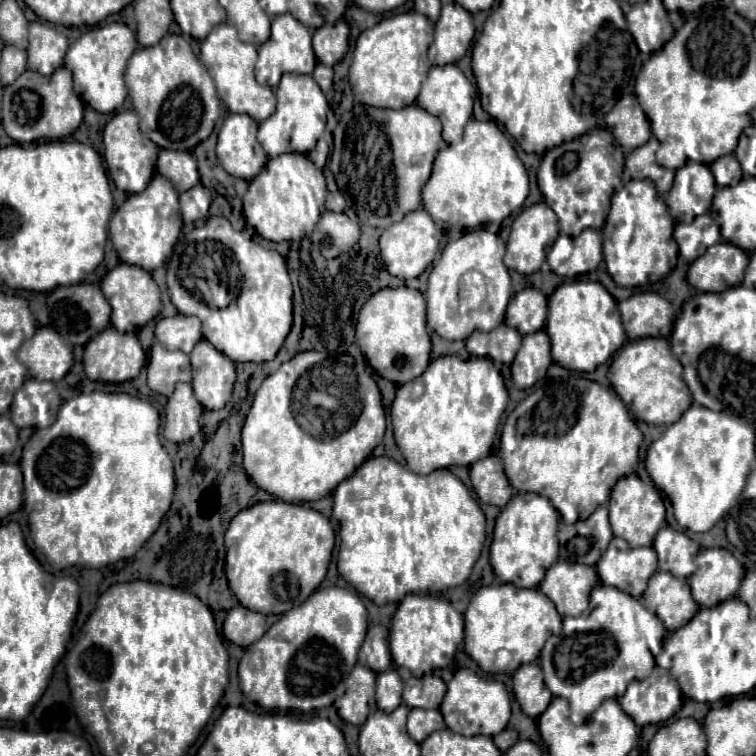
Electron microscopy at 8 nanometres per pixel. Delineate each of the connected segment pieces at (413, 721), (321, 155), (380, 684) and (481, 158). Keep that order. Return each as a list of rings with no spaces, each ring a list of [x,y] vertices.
[[[411,709],[407,719],[407,731],[409,735],[421,743],[429,733],[439,731],[445,727],[443,715],[437,709]]]
[[[319,139],[317,147],[309,153],[309,159],[311,159],[319,169],[323,169],[323,165],[325,165],[325,161],[327,161],[327,155],[329,155],[329,147],[327,147],[327,143],[325,143],[323,139]]]
[[[395,669],[383,671],[377,675],[377,705],[383,711],[395,711],[401,703],[403,681]]]
[[[469,119],[463,139],[439,151],[433,173],[421,191],[423,207],[443,229],[471,229],[485,223],[501,223],[523,207],[529,179],[509,139],[493,121]]]

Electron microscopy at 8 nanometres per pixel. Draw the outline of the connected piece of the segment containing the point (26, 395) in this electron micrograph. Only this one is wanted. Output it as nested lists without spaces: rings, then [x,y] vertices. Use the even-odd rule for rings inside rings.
[[[27,379],[27,383],[15,393],[11,405],[13,423],[23,427],[49,427],[57,419],[61,397],[53,383]]]

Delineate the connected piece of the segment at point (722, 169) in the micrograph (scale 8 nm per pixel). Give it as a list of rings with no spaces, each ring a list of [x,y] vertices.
[[[725,155],[725,157],[719,157],[715,163],[709,165],[713,175],[715,175],[715,181],[717,185],[725,187],[725,185],[731,185],[731,183],[737,183],[742,178],[742,169],[737,161],[735,155]]]

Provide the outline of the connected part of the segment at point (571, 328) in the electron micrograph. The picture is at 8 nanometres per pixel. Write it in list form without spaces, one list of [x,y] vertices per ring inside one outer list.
[[[575,279],[559,285],[549,297],[549,315],[545,331],[551,339],[551,356],[555,363],[571,371],[595,371],[597,365],[605,363],[625,343],[625,331],[619,319],[617,303],[601,283]]]

